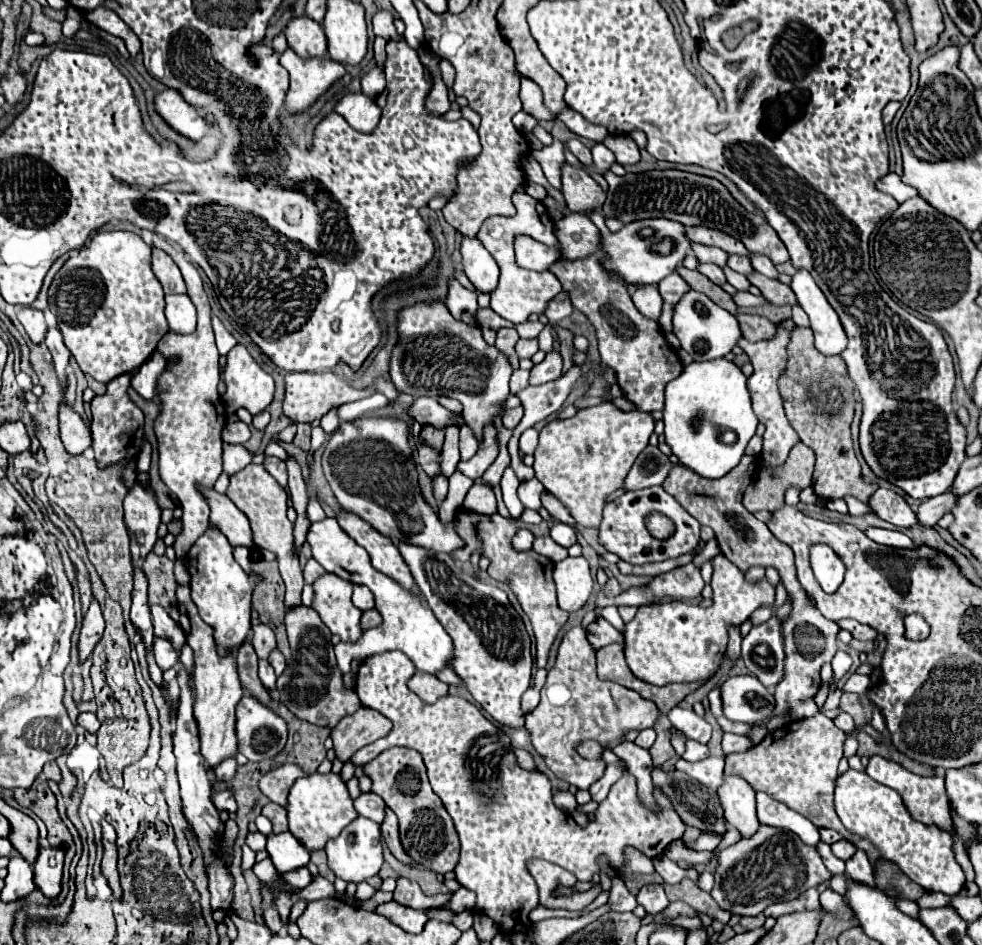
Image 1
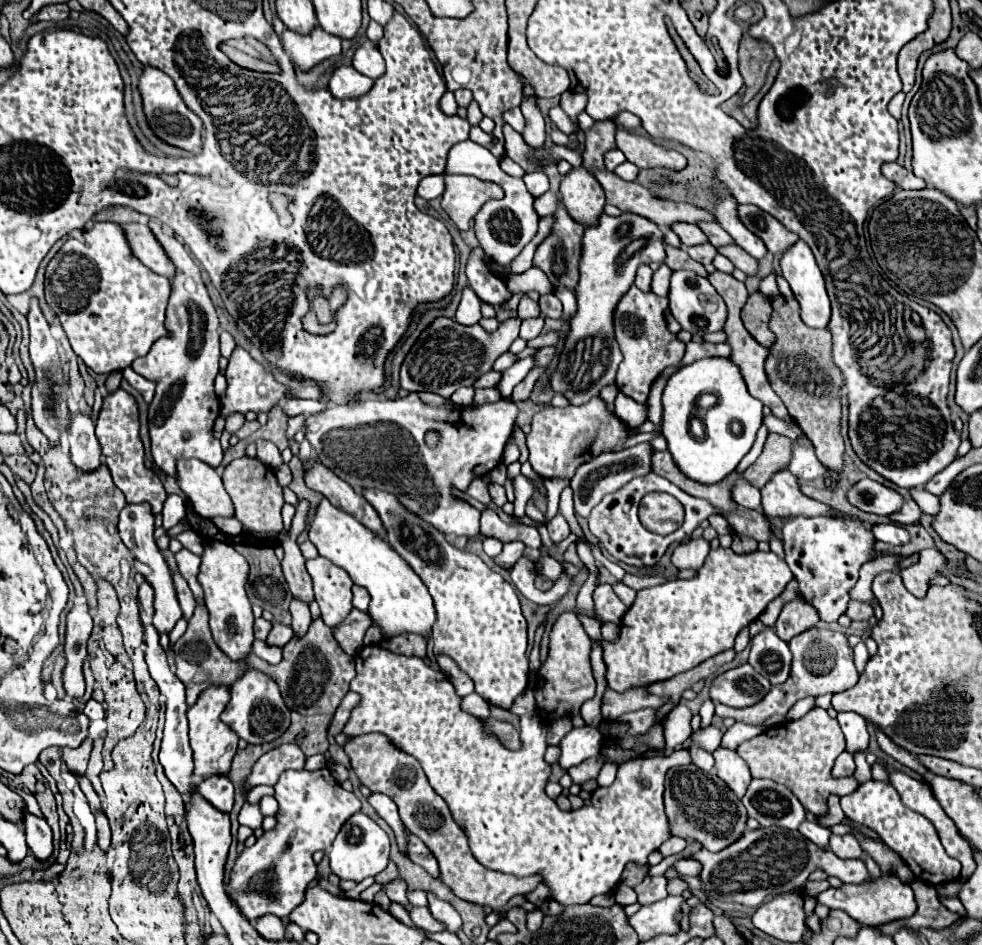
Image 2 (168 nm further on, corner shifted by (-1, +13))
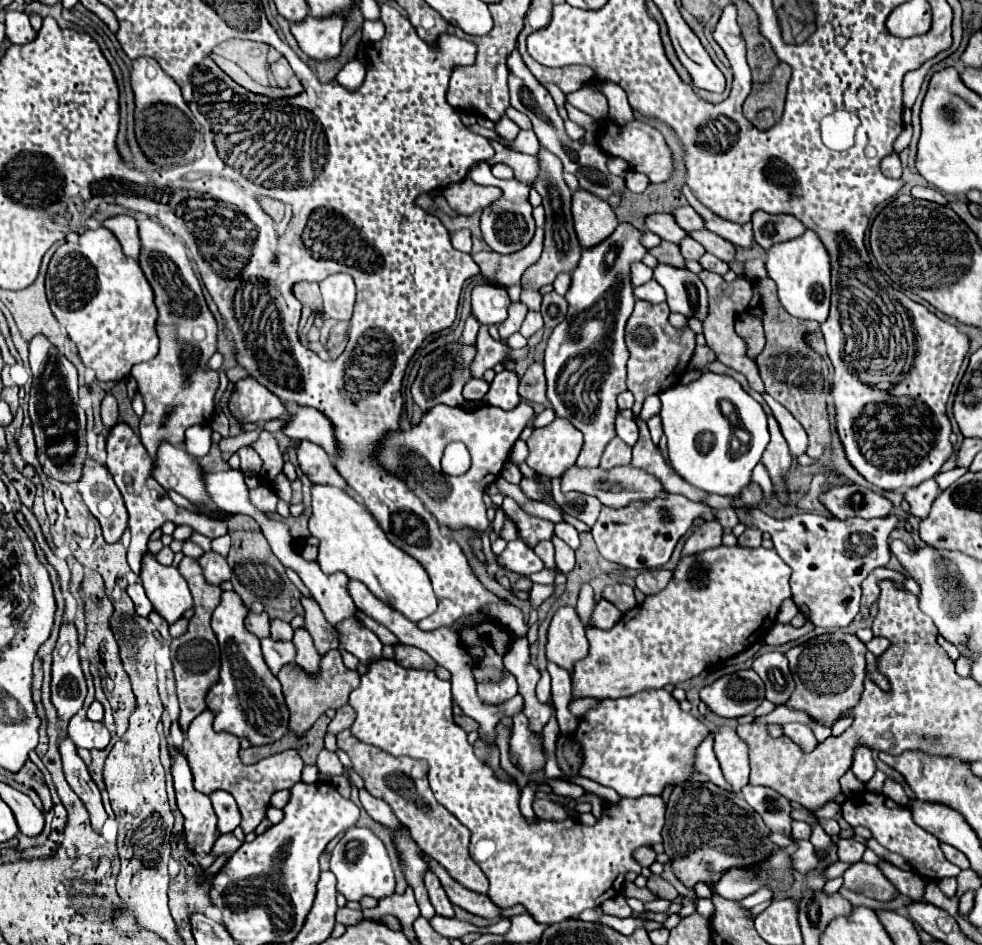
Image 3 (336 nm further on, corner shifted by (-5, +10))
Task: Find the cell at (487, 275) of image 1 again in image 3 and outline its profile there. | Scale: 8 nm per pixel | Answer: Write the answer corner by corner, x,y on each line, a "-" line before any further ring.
477,285
473,289
473,317
481,325
499,325
507,319
507,307
511,303
507,291
497,285

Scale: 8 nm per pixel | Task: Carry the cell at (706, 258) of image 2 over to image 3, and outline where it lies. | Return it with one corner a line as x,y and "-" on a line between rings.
691,237
683,239
683,243
679,243
679,249
681,249
681,255
685,259
695,259
695,261
699,261
699,257
705,253
705,249

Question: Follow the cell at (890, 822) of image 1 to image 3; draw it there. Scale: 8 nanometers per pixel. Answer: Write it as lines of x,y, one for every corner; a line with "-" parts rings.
865,791
865,793
861,793
861,795
853,797
853,799
847,799
847,801
841,805
841,809
843,809
845,821
847,821
851,827
857,827
857,825
869,827
871,833
873,833
873,837
875,837
883,847
887,847
887,849
893,851
893,853
899,853
899,855
907,857
907,859
913,863
917,875
929,877
929,879
933,879
933,881
939,881
939,879
943,879
943,877
957,877
957,875
959,875
961,869
955,867
953,863
949,863
949,861
945,859
945,855
943,855
941,847
939,847
939,841
937,841
931,833
923,831
921,827
915,827
913,817
911,817
911,811
909,811
907,807
891,801
891,799
885,797
885,795
877,795
877,793

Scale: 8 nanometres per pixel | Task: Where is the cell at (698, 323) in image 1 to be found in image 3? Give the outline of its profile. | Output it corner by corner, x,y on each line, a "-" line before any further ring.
659,263
653,269
653,279
665,289
667,305
673,313
695,315
699,321
707,317
707,289
695,273

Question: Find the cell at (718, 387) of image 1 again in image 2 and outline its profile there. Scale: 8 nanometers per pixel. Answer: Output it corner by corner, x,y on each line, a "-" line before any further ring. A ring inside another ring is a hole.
701,358
693,364
681,366
665,384
663,390
663,426
661,432
669,444
669,452
675,464
687,478
693,478
701,484
713,484
725,478
731,470
737,468
741,458
749,452
755,442
755,434
763,420
763,404
755,400
749,392
745,382
741,380
739,366
729,358
-
703,392
715,394
719,400
709,410
697,410
695,402
697,396
-
691,418
701,418
705,424
705,438
699,440
689,430
-
731,422
739,422
743,426
741,436
731,432

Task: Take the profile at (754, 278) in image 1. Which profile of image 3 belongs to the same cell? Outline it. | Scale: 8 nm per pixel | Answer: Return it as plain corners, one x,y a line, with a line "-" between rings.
707,229
687,231
687,235
689,235
689,237
693,237
695,241
699,241
699,243
705,247
705,251
707,251
707,253
711,253
711,255
719,257
719,259
721,259
721,261
725,261
725,263
729,263
729,261
733,259
733,255
735,255
735,247
733,247
731,243
727,243
727,241
719,239
719,235
711,233
711,231
707,231

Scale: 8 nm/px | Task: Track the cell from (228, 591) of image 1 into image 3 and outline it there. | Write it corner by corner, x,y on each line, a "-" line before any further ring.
223,591
223,599
211,619
221,649
221,671
219,681
207,691
205,703
207,709
211,709
211,713
215,715
215,731
233,733
239,739
247,737
251,745
267,745
287,733
289,711
281,693
279,679
271,675
271,671
267,671
267,665
263,663
259,639
251,635
243,625
247,611
249,609
243,605
241,597
235,591

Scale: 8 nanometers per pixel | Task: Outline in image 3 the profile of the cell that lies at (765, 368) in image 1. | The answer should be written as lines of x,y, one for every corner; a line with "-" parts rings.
701,271
701,273
699,273
699,279
703,281
703,285
705,285
707,291
709,291
709,293
707,293
707,295
709,295
709,315
707,315
707,319
703,321
703,335
705,335
705,339
707,339
709,349
715,351
717,359
719,359
723,365
727,365
727,367
731,367
731,369
743,373
743,375
747,377
749,385
751,385
757,393
763,393
765,389
763,389
763,381
761,381
761,377
759,377
757,365
753,363
753,359
747,357
747,353
745,353
745,351
747,351
745,341
743,341
743,339
735,333
735,329
733,329
737,311
743,311
743,309
749,307
749,301
751,301
751,281
747,281
745,277
737,277
735,281
727,283
721,275
711,273
711,271

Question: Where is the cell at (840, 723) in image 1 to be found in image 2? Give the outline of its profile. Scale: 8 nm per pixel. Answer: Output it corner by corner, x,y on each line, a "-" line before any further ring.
839,712
837,714
837,722
845,734
847,740
847,752
857,752
857,750
865,750
869,744
869,732
867,732
867,724
865,718
859,716
857,712

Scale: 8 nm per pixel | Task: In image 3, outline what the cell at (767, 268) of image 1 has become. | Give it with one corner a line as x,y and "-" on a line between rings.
683,185
681,191
683,191
685,199
689,201
689,205
691,205
691,207
697,211
697,215
705,221
705,229
709,229
711,233
715,233
715,235
731,241
731,243
737,245
737,247
751,247
751,243
753,243
751,223
739,225
739,223
731,223
731,221
727,221
727,219
719,219
713,211
709,211
703,203
697,201
697,197
693,195
693,191
691,191
687,185

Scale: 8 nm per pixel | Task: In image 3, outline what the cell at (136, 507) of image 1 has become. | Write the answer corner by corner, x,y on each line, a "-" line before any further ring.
149,553
143,557
141,583
155,611
165,617
167,623
181,619
183,613
193,605
187,581
177,567
165,567

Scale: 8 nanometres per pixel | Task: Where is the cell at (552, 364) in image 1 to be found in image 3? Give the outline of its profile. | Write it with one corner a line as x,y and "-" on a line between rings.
501,371
495,375
493,383
489,385
489,391
483,397
483,403
495,405
501,409
513,409
521,401
517,389
519,389
519,377
513,371

